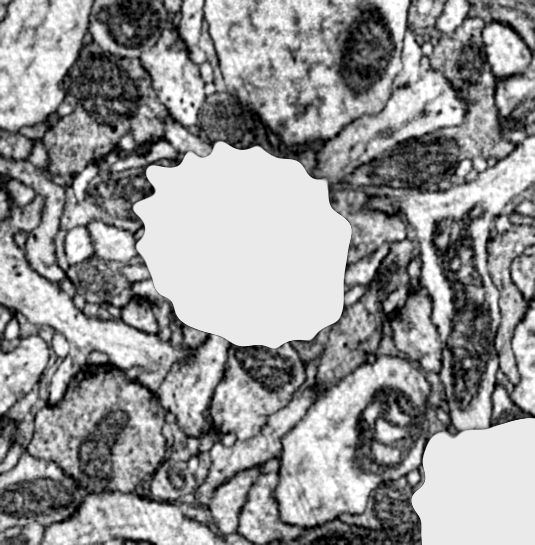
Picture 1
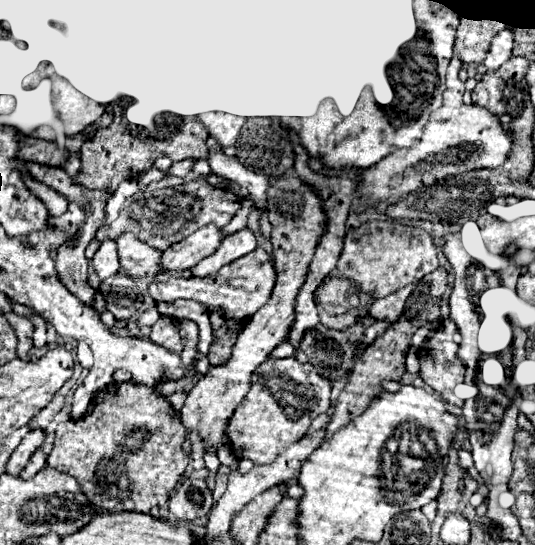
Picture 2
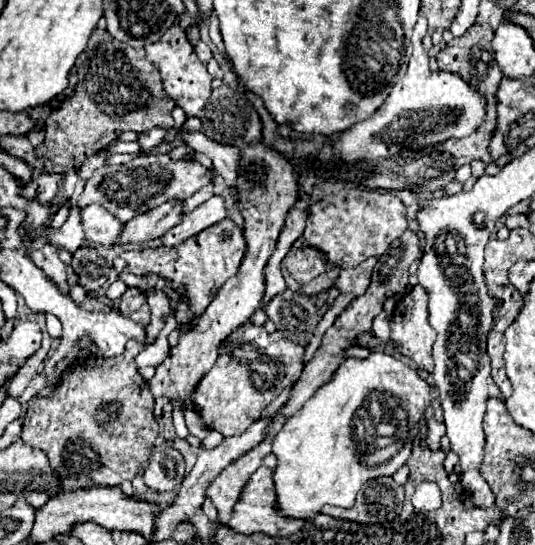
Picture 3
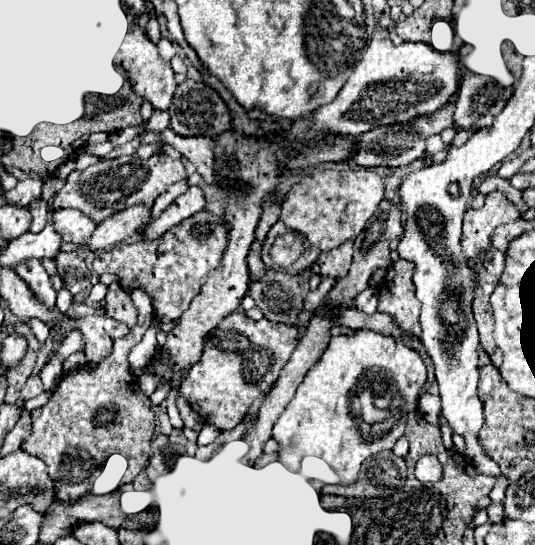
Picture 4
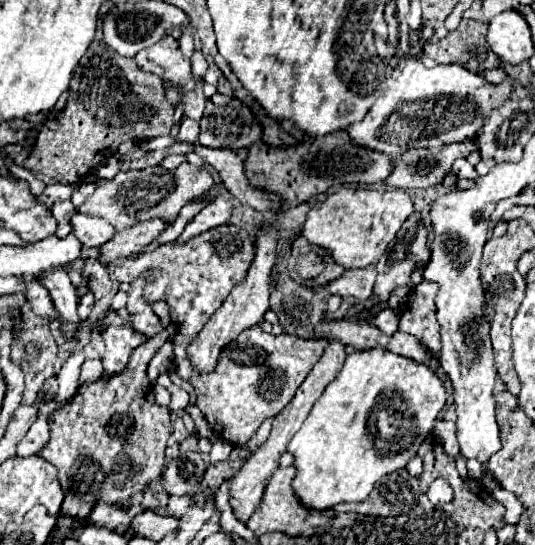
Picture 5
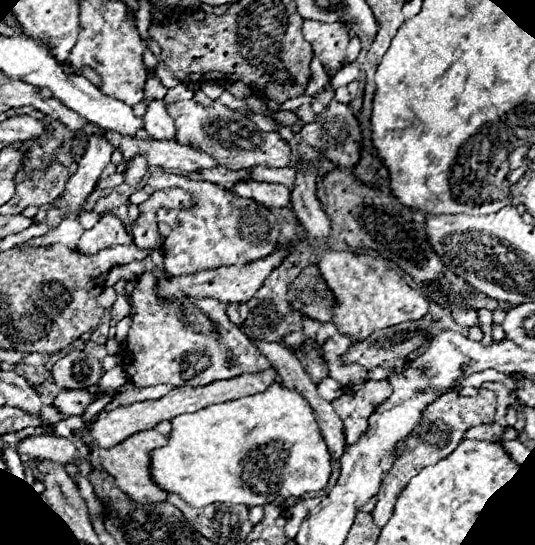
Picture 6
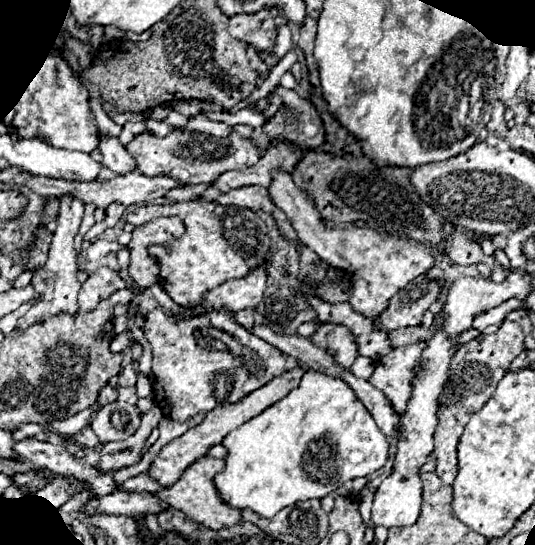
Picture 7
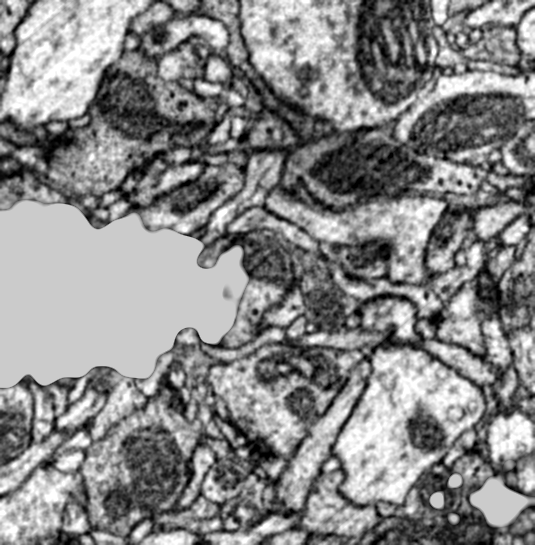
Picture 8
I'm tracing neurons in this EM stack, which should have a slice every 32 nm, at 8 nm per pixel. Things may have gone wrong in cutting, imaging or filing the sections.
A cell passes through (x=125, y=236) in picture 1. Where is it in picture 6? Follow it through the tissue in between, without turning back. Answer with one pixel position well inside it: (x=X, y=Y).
(x=158, y=123)

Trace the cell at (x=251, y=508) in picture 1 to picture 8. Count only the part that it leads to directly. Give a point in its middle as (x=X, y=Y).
(x=328, y=512)

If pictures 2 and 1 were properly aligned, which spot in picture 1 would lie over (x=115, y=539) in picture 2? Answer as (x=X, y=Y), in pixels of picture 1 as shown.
(x=101, y=523)

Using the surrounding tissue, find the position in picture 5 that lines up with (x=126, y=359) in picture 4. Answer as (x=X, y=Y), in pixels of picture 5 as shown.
(x=143, y=369)

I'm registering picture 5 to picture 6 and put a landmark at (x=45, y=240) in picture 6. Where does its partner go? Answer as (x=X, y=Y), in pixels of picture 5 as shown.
(x=77, y=392)

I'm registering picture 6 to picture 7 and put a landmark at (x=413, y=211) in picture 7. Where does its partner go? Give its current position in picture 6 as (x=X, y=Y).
(x=424, y=256)

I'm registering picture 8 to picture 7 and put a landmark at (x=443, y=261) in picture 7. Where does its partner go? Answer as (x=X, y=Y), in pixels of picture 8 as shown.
(x=453, y=199)

